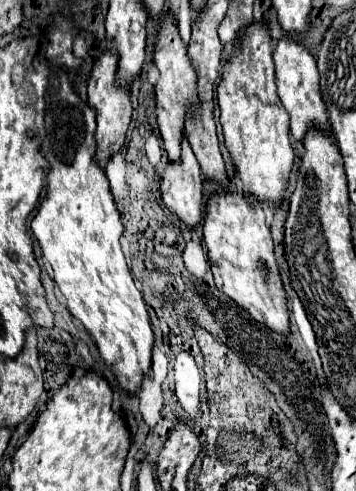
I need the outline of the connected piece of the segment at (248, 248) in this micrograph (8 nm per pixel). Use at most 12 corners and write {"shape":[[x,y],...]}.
{"shape":[[215,194],[203,236],[217,288],[281,336],[287,296],[263,210]]}

